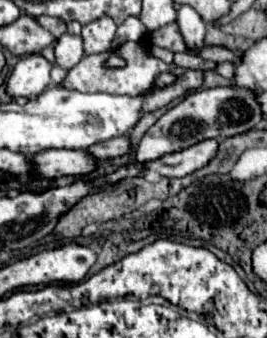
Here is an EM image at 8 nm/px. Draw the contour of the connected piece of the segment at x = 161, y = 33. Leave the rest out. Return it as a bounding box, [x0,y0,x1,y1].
[151,22,187,52]

